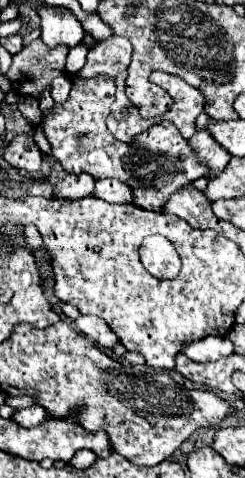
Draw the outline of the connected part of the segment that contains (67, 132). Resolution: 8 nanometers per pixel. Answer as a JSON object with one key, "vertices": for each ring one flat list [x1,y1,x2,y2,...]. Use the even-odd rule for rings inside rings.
{"vertices":[[108,76,90,80,76,78,72,82,70,98,64,104,54,104,54,114,44,116,42,120,42,128,46,132,52,155,69,173,88,172,96,180,118,178,128,182,134,188,136,206,160,212,174,190,206,176,206,168,198,164,190,144,170,122,152,126,132,142,116,140,106,128,106,118,114,104,114,92,114,80],[84,148,88,148,88,152,84,152]]}

